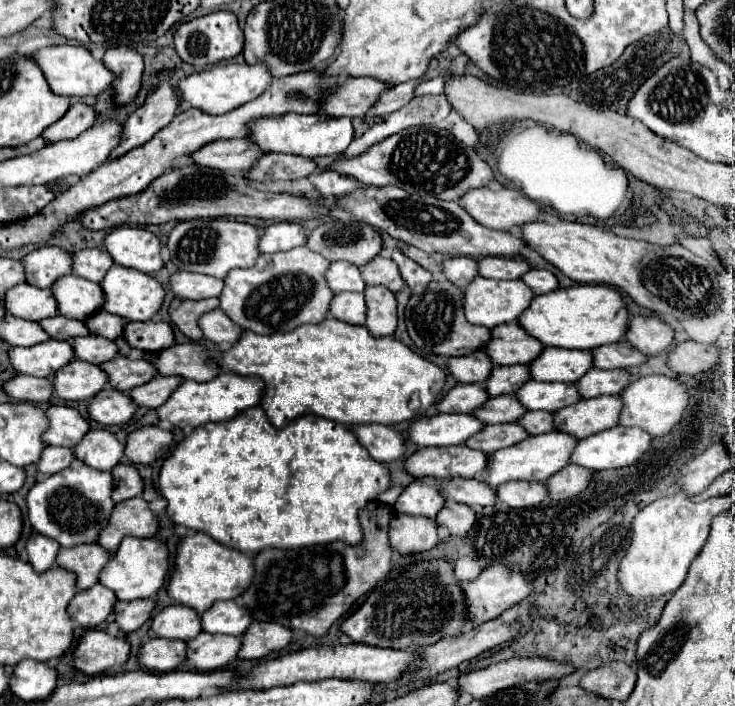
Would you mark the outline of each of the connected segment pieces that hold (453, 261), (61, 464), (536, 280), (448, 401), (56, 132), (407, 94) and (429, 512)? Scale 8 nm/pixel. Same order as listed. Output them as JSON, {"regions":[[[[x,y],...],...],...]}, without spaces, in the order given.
{"regions":[[[[468,256],[446,258],[442,262],[442,274],[452,284],[458,284],[460,288],[464,288],[474,276],[478,276],[478,272],[476,272],[476,260],[468,258]]],[[[46,446],[46,448],[42,450],[42,456],[40,456],[38,464],[36,464],[36,470],[38,470],[38,474],[42,474],[42,476],[50,476],[50,474],[56,474],[56,472],[64,470],[72,460],[74,460],[72,448]]],[[[530,270],[520,278],[534,294],[546,294],[558,288],[558,280],[548,270]]],[[[456,384],[438,404],[438,412],[448,412],[448,414],[462,414],[462,412],[472,412],[478,408],[482,402],[488,400],[488,394],[482,384]]],[[[74,102],[70,110],[64,114],[64,118],[58,120],[58,124],[52,124],[42,132],[42,136],[48,140],[48,144],[58,140],[70,140],[96,122],[96,110],[94,106],[88,106],[84,102]]],[[[418,78],[418,80],[412,80],[412,82],[404,82],[404,84],[398,84],[398,86],[386,90],[386,92],[382,92],[382,96],[374,104],[372,112],[378,114],[378,116],[388,116],[388,114],[400,110],[402,106],[406,106],[414,98],[414,90],[422,82],[426,82],[426,78]]],[[[414,480],[410,486],[404,488],[400,498],[396,500],[394,508],[400,514],[412,514],[412,516],[426,516],[434,518],[444,504],[444,498],[438,494],[438,490],[422,480]]]]}

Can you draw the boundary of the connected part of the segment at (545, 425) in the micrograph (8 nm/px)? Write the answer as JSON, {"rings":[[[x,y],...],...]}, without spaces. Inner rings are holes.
{"rings":[[[526,412],[518,420],[518,426],[522,426],[530,436],[552,432],[552,414],[550,412]]]}

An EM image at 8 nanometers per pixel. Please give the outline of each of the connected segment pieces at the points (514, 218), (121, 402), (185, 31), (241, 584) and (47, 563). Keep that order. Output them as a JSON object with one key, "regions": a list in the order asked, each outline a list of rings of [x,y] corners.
{"regions":[[[[476,188],[460,198],[462,208],[482,226],[494,230],[512,230],[532,220],[542,220],[544,212],[536,202],[522,192],[502,188],[498,192],[490,188]]],[[[104,388],[86,402],[86,410],[92,420],[112,426],[128,422],[136,410],[136,404],[126,394],[112,388]]],[[[218,10],[212,14],[182,22],[180,26],[176,26],[176,32],[174,32],[174,48],[178,56],[192,66],[206,66],[222,60],[232,60],[242,52],[242,46],[244,46],[244,32],[238,26],[236,14],[230,10]]],[[[196,532],[194,536],[186,536],[178,542],[174,570],[170,574],[166,592],[174,602],[186,604],[188,608],[194,608],[198,614],[202,614],[216,600],[234,600],[250,586],[254,576],[252,560],[252,554],[226,548],[212,540],[208,534]]],[[[34,532],[26,540],[26,552],[28,552],[28,562],[36,572],[46,572],[56,564],[56,554],[58,554],[58,542],[50,540],[38,532]]]]}

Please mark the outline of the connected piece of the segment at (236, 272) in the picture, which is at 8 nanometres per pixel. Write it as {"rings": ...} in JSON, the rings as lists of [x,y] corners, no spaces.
{"rings":[[[306,246],[288,252],[260,254],[250,268],[234,268],[224,278],[220,292],[220,308],[224,314],[244,330],[256,334],[290,332],[300,324],[320,324],[332,302],[334,292],[326,286],[324,272],[330,262]]]}

